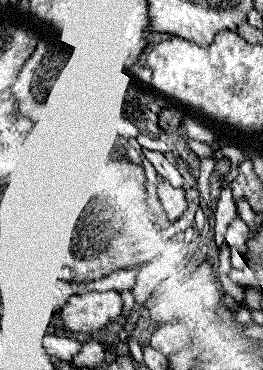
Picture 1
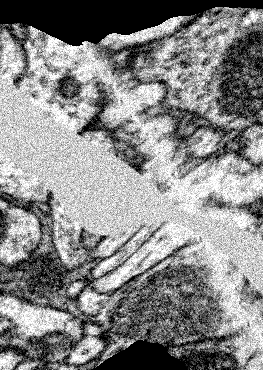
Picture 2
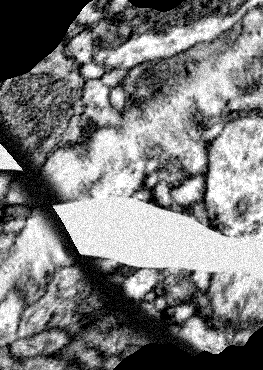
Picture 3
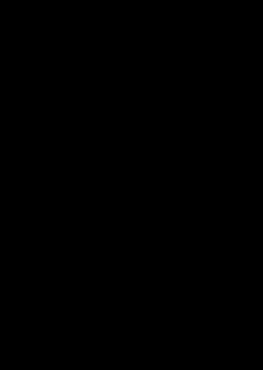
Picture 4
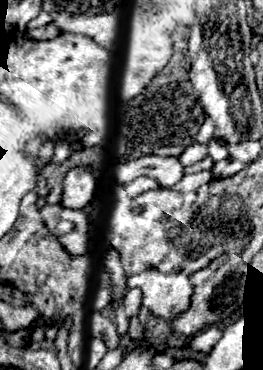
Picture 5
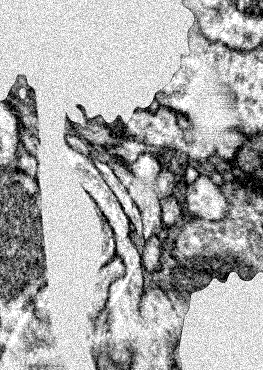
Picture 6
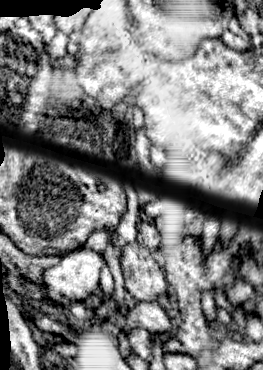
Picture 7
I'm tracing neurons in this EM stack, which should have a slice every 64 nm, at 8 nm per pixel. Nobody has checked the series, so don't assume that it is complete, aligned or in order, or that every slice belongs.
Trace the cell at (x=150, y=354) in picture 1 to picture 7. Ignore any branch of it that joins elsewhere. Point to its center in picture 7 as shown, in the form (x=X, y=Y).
(x=140, y=341)

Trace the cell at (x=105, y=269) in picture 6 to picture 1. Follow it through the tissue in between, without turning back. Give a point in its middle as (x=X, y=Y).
(x=91, y=312)

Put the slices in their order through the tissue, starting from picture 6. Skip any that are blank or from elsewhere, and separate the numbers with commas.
6, 2, 3, 5, 7, 1

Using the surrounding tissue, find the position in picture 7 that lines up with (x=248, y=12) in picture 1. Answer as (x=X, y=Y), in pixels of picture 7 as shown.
(x=224, y=18)

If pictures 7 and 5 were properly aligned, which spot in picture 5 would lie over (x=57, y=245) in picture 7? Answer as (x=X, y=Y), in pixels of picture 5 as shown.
(x=189, y=261)

